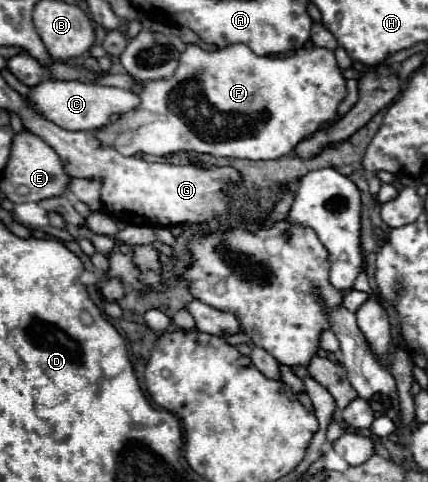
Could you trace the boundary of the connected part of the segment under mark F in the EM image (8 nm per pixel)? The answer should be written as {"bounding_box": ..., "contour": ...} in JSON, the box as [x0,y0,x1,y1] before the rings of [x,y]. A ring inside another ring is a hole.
{"bounding_box":[95,45,345,159],"contour":[[[187,45],[173,79],[145,83],[141,107],[103,125],[95,131],[95,137],[103,147],[111,147],[121,155],[135,155],[141,151],[163,157],[177,151],[197,151],[215,157],[279,159],[289,155],[297,143],[311,137],[323,123],[333,119],[345,93],[345,79],[337,67],[335,55],[323,47],[301,47],[289,57],[259,57],[247,45],[229,45],[215,51]]]}

